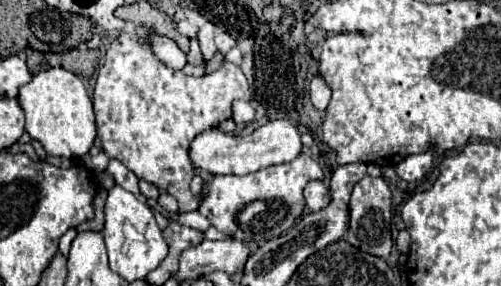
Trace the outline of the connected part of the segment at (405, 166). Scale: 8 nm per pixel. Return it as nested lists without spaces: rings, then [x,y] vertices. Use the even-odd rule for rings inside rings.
[[[425,151],[425,153],[419,153],[419,155],[409,155],[407,159],[403,159],[403,161],[395,167],[395,171],[397,171],[397,175],[399,175],[403,181],[407,181],[407,183],[419,181],[419,179],[423,179],[423,177],[429,173],[429,169],[433,167],[433,157],[435,157],[435,153],[431,153],[431,151]]]

